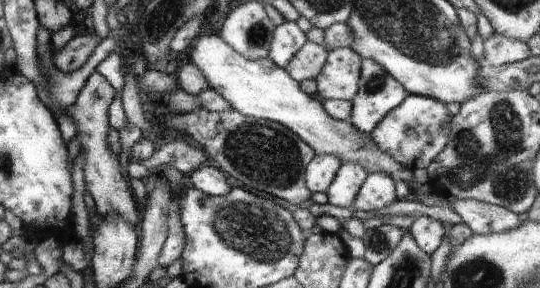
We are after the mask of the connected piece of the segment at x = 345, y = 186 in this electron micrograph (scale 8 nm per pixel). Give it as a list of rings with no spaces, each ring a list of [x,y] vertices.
[[[343,162],[338,167],[333,183],[327,188],[328,203],[339,207],[349,207],[366,180],[367,172],[360,164]]]

